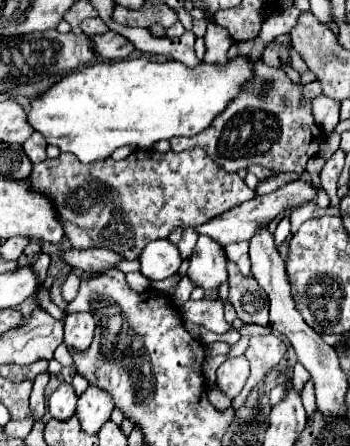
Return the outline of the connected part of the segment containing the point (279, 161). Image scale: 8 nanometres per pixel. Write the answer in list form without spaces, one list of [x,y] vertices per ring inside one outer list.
[[[255,63],[253,65],[253,79],[243,85],[243,93],[239,93],[223,113],[215,117],[215,121],[203,129],[203,133],[197,133],[195,137],[173,137],[169,139],[173,151],[183,151],[191,147],[201,147],[207,151],[207,155],[223,169],[229,173],[235,173],[237,169],[247,169],[253,163],[259,163],[275,173],[303,173],[307,161],[319,153],[319,145],[323,141],[323,131],[317,127],[313,113],[311,113],[311,101],[321,95],[321,83],[313,81],[309,85],[295,85],[291,79],[275,67],[269,67],[265,63]]]

